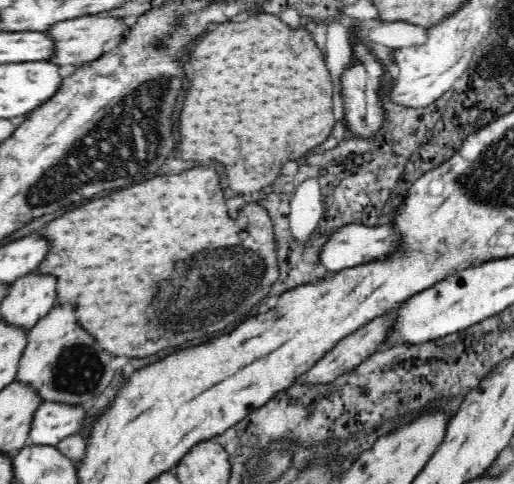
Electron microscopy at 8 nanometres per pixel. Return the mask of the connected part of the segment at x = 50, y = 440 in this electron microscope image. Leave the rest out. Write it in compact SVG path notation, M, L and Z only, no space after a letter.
M43 402L33 418L29 438L33 445L55 447L61 440L79 434L87 410L81 405Z

